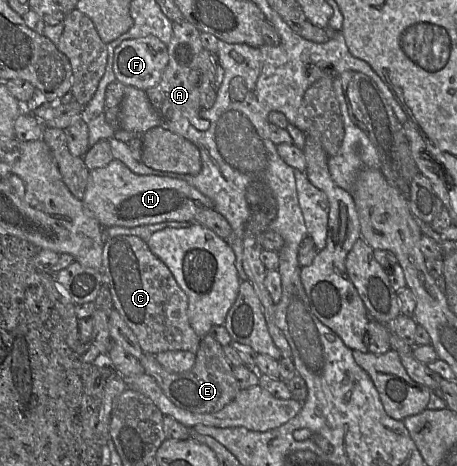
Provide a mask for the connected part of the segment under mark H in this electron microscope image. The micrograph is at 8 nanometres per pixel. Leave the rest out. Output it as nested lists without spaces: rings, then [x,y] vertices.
[[[115,159],[103,168],[90,171],[82,202],[103,228],[130,228],[167,221],[193,222],[200,210],[213,209],[213,201],[187,182],[167,176],[137,175]]]

